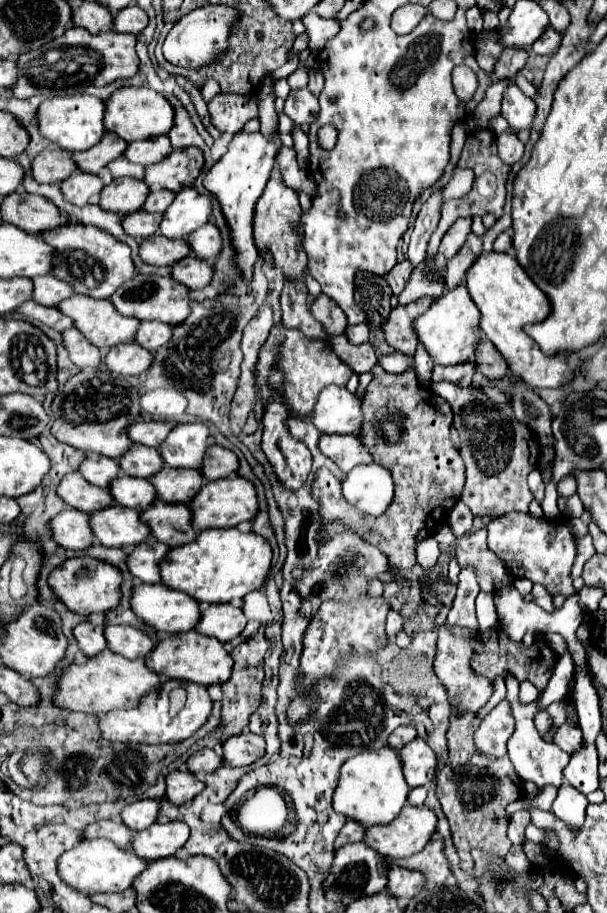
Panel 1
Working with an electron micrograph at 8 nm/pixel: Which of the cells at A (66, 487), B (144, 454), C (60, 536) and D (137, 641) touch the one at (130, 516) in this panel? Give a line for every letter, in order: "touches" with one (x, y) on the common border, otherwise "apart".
A: touches (103, 508)
B: apart
C: touches (90, 528)
D: apart

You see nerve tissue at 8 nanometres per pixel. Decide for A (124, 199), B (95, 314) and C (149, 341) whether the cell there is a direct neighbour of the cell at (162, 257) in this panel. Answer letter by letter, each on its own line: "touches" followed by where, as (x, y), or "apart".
A: apart
B: apart
C: apart

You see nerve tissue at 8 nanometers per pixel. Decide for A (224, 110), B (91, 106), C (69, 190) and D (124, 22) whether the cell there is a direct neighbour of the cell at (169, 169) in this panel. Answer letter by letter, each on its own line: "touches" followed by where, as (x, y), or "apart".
A: apart
B: apart
C: apart
D: apart

